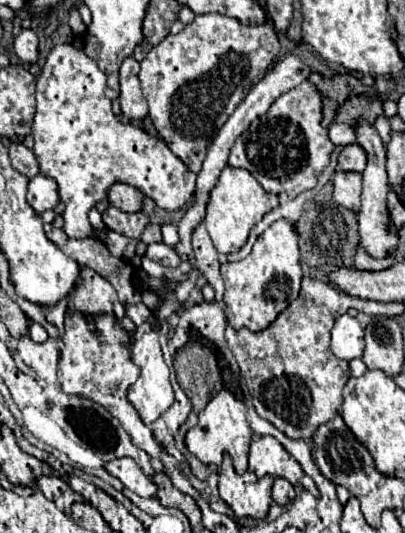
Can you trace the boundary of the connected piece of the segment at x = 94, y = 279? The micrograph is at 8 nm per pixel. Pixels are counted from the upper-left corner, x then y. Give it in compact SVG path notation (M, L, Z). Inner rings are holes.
M89 267L81 269L81 281L73 291L73 305L85 315L113 313L117 319L123 319L125 315L125 307L117 299L113 285Z

